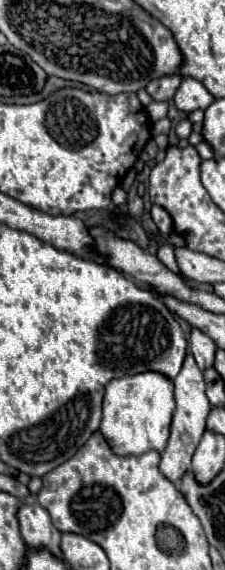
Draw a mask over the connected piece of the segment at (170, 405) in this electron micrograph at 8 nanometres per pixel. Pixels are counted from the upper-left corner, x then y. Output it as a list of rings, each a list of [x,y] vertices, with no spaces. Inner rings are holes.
[[[138,373],[122,379],[112,379],[106,385],[102,403],[100,433],[110,449],[120,455],[142,455],[150,449],[162,451],[170,435],[170,419],[174,411],[174,385],[158,373]]]

